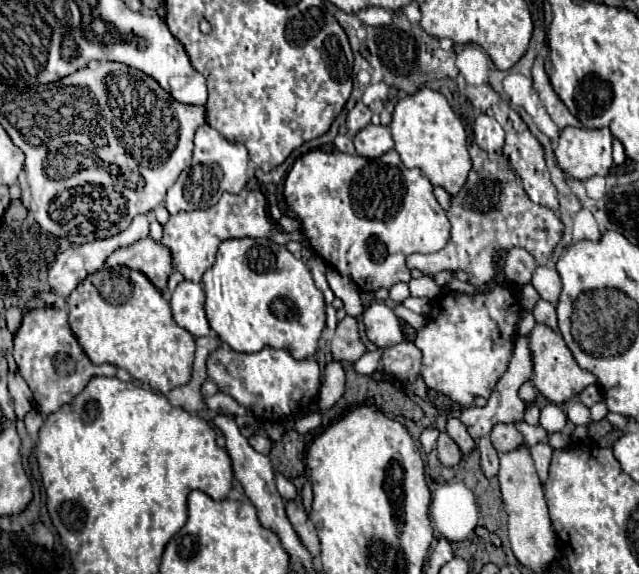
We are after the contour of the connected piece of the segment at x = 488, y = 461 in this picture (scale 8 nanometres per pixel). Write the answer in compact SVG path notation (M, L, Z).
M484 435L478 439L478 449L480 449L480 467L486 477L496 477L498 475L498 453L492 447L492 441Z

